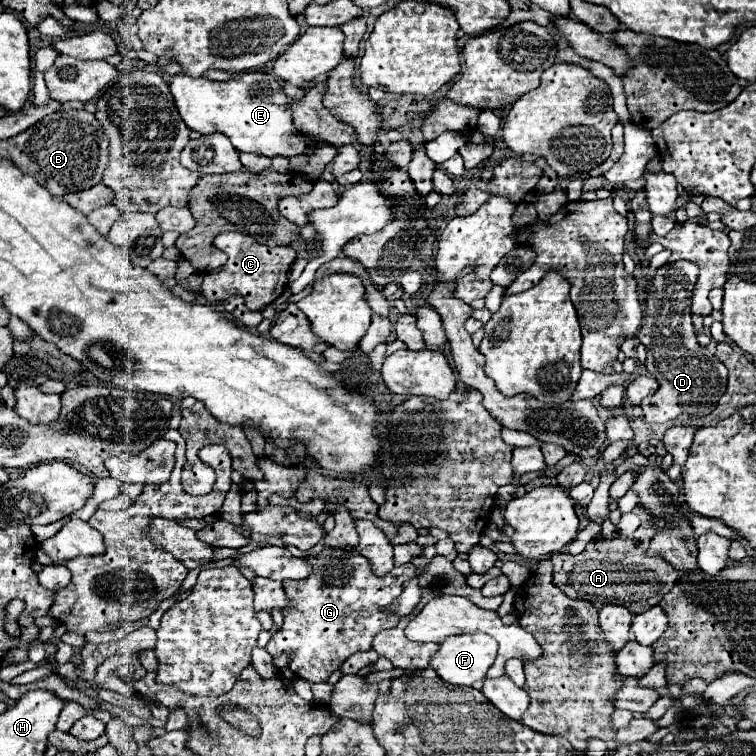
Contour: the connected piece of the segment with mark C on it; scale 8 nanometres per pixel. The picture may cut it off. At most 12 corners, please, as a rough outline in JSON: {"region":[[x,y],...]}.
{"region":[[242,232],[214,246],[228,262],[204,276],[202,296],[240,294],[262,310],[286,290],[292,246],[270,248]]}

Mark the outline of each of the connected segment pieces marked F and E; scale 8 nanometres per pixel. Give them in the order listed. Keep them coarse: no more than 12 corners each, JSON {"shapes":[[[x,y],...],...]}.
{"shapes":[[[482,632],[450,636],[432,656],[444,682],[478,686],[498,650]],[[272,74],[170,82],[186,126],[238,152],[308,154]]]}

